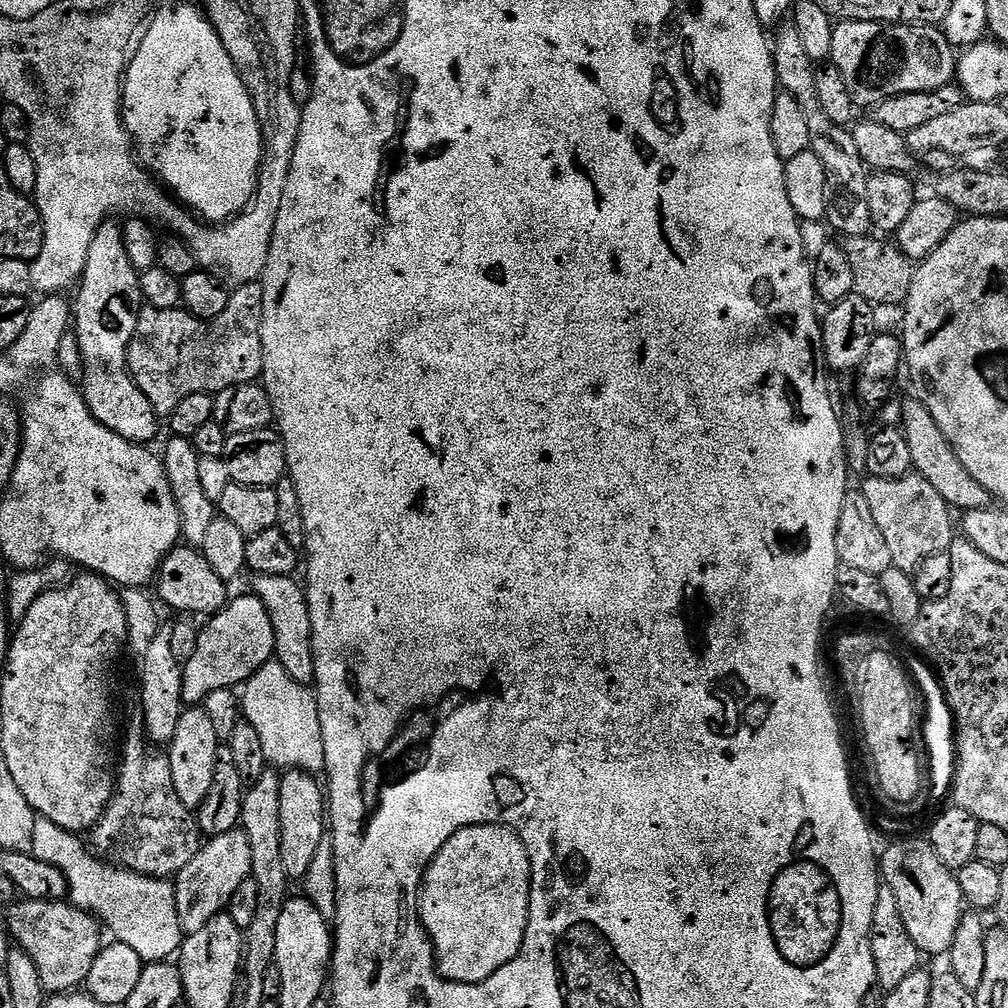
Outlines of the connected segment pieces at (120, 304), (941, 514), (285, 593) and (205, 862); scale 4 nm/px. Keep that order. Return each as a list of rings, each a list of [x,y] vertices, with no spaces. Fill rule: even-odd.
[[[109,218],[102,226],[98,226],[94,242],[90,242],[90,254],[86,258],[84,275],[78,281],[80,293],[77,294],[76,300],[74,299],[74,336],[76,332],[76,340],[80,343],[80,356],[84,359],[82,391],[88,408],[102,426],[114,430],[114,434],[122,438],[133,440],[135,444],[147,445],[152,442],[148,440],[156,436],[158,417],[154,406],[150,406],[146,394],[142,394],[131,370],[128,369],[128,347],[138,326],[140,310],[145,299],[140,288],[141,273],[137,272],[134,266],[130,266],[130,258],[126,254],[124,229],[119,223],[115,224],[114,220]]]
[[[918,474],[898,478],[869,475],[864,482],[864,497],[866,502],[870,502],[878,530],[882,530],[882,535],[886,537],[886,546],[890,546],[893,568],[914,574],[918,566],[926,562],[926,558],[947,552],[952,547],[953,509],[949,508],[946,498],[942,498],[942,494],[938,494],[938,490],[926,482],[926,478]]]
[[[257,575],[254,579],[256,580],[252,584],[251,591],[260,599],[262,606],[266,606],[266,614],[270,614],[270,626],[274,626],[275,663],[280,664],[282,670],[286,670],[286,674],[290,674],[290,678],[294,678],[294,682],[311,685],[315,681],[316,675],[314,674],[310,606],[308,605],[308,593],[305,585],[301,581],[299,584],[295,577],[284,575]]]
[[[244,831],[227,832],[221,836],[211,837],[201,847],[199,854],[175,877],[176,905],[178,918],[185,934],[202,930],[210,918],[221,915],[227,909],[234,890],[242,886],[244,880],[252,874],[252,855],[250,842]]]

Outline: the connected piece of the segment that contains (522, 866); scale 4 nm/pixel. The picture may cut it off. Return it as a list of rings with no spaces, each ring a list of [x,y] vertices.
[[[475,824],[469,828],[459,828],[458,831],[438,850],[438,854],[428,864],[424,871],[424,882],[420,886],[420,921],[424,923],[424,929],[428,931],[428,939],[432,941],[432,949],[436,951],[436,969],[445,980],[455,984],[477,984],[486,982],[502,966],[506,966],[522,950],[522,942],[526,938],[526,926],[530,918],[530,890],[532,889],[532,871],[530,870],[530,858],[522,838],[517,834],[515,827],[507,824]]]

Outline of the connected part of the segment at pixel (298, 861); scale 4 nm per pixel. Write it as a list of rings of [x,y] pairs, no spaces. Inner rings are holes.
[[[288,770],[280,777],[280,813],[282,814],[282,866],[286,866],[289,881],[303,881],[310,861],[318,851],[318,842],[326,839],[326,792],[310,772]]]

